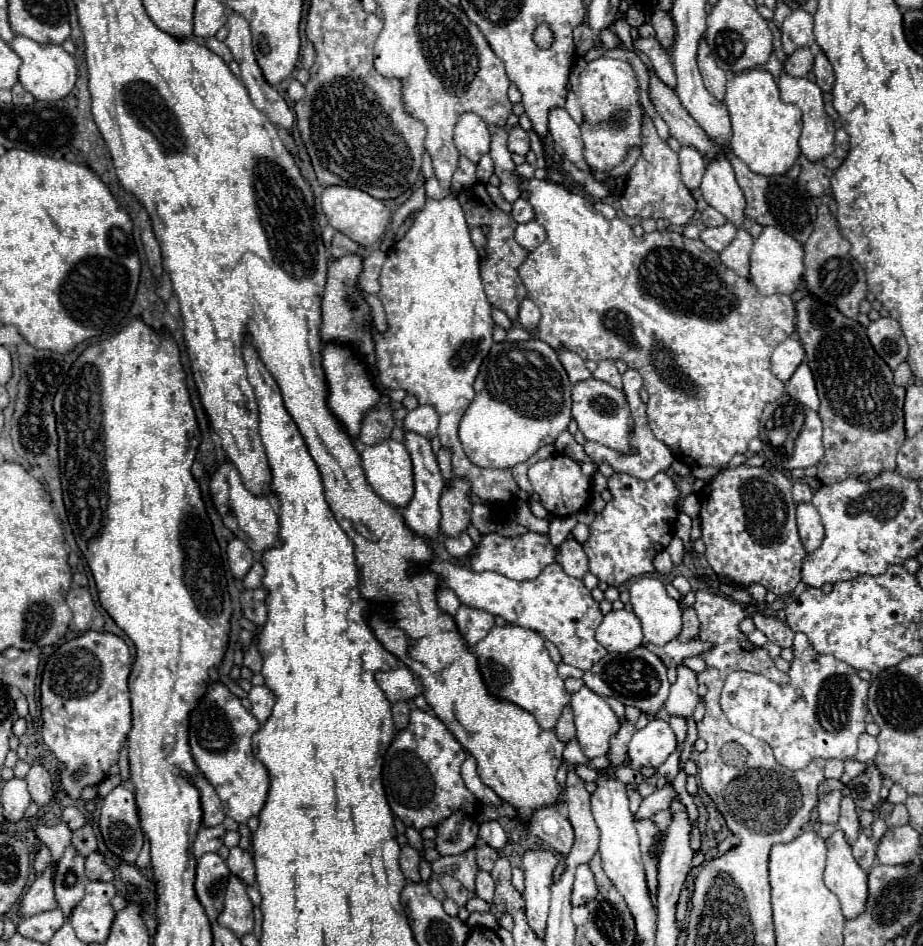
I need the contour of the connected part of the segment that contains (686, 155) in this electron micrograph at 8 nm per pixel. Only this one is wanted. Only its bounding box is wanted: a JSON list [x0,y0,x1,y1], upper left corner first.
[679,146,705,190]

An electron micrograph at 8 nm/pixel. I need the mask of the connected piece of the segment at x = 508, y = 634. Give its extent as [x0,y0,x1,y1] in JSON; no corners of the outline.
[475,624,571,730]

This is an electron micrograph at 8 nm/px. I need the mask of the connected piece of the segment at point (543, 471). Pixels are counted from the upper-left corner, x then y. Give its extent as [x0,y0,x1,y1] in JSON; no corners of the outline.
[529,456,591,516]

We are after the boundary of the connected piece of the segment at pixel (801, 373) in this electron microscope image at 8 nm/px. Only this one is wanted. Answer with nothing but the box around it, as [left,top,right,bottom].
[787,360,819,410]

